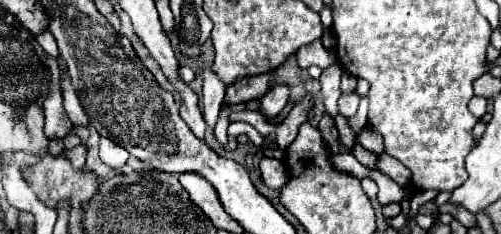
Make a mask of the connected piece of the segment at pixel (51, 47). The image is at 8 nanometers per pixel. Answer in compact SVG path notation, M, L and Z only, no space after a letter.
M49 31L36 35L38 43L45 49L45 51L53 58L59 57L59 51L53 35Z

